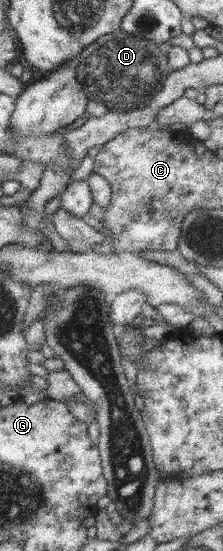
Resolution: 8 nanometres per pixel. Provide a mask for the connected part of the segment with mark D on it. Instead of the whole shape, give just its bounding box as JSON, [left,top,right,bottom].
[75,31,172,113]

